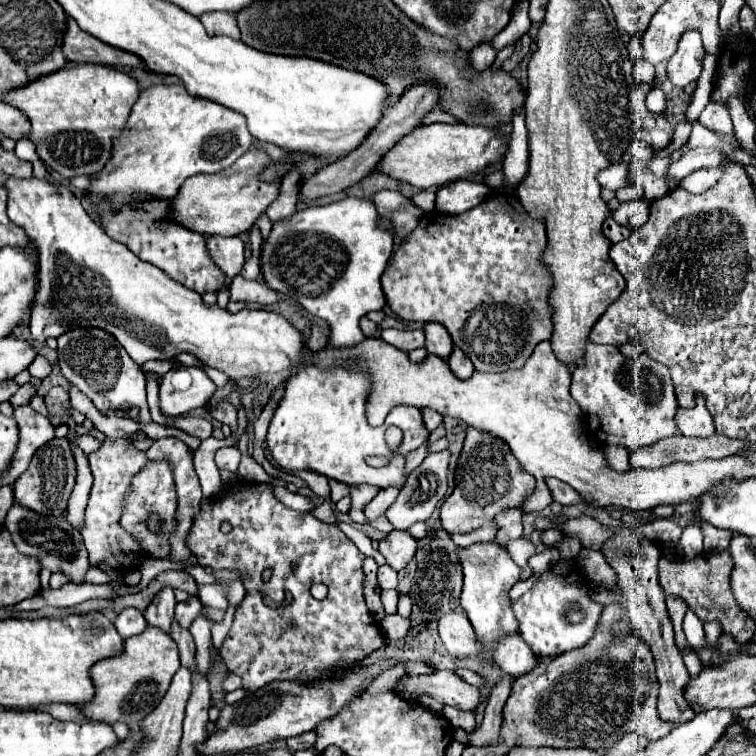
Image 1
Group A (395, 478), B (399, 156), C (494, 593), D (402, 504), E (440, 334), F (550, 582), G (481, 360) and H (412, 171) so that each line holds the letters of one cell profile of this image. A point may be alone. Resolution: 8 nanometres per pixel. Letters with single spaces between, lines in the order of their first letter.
A
B H
C
D
E
F
G

